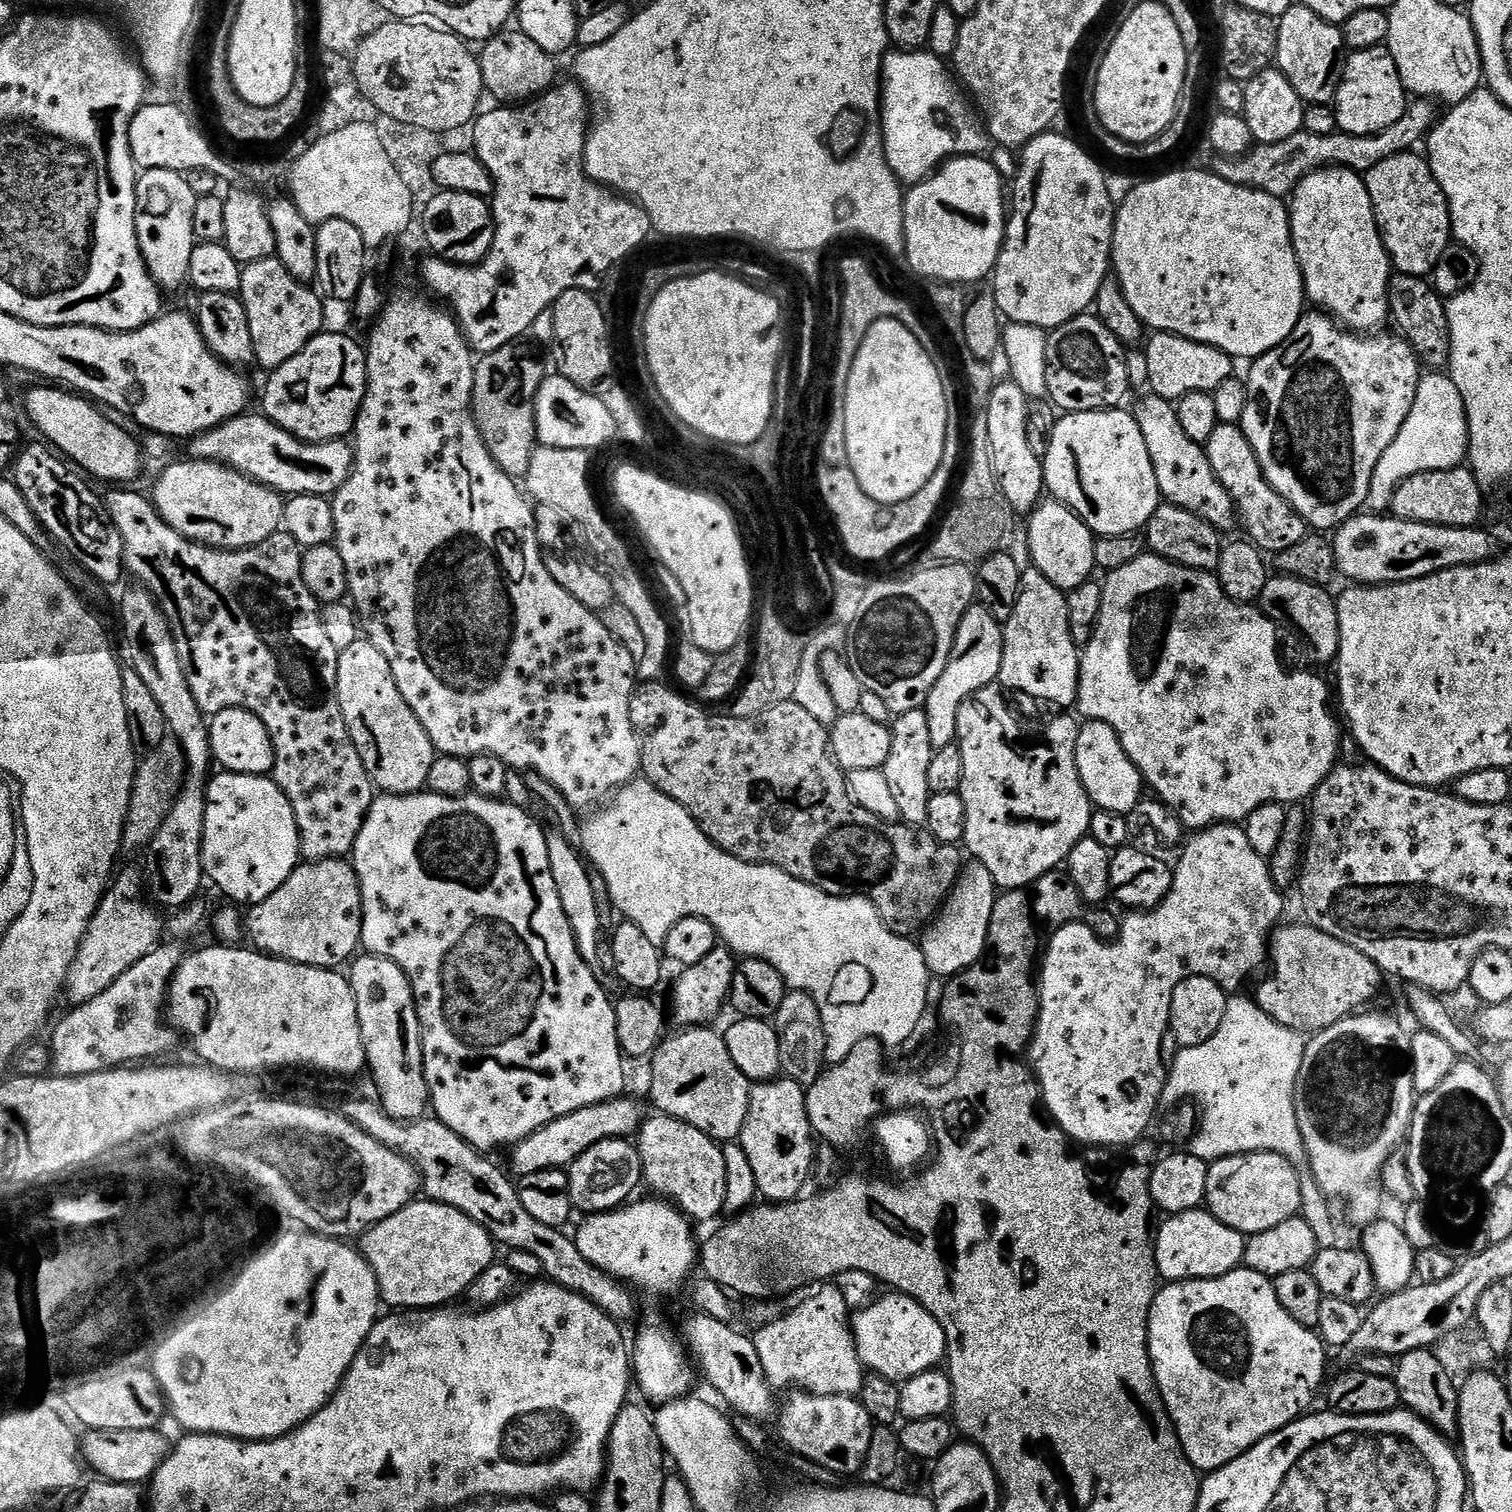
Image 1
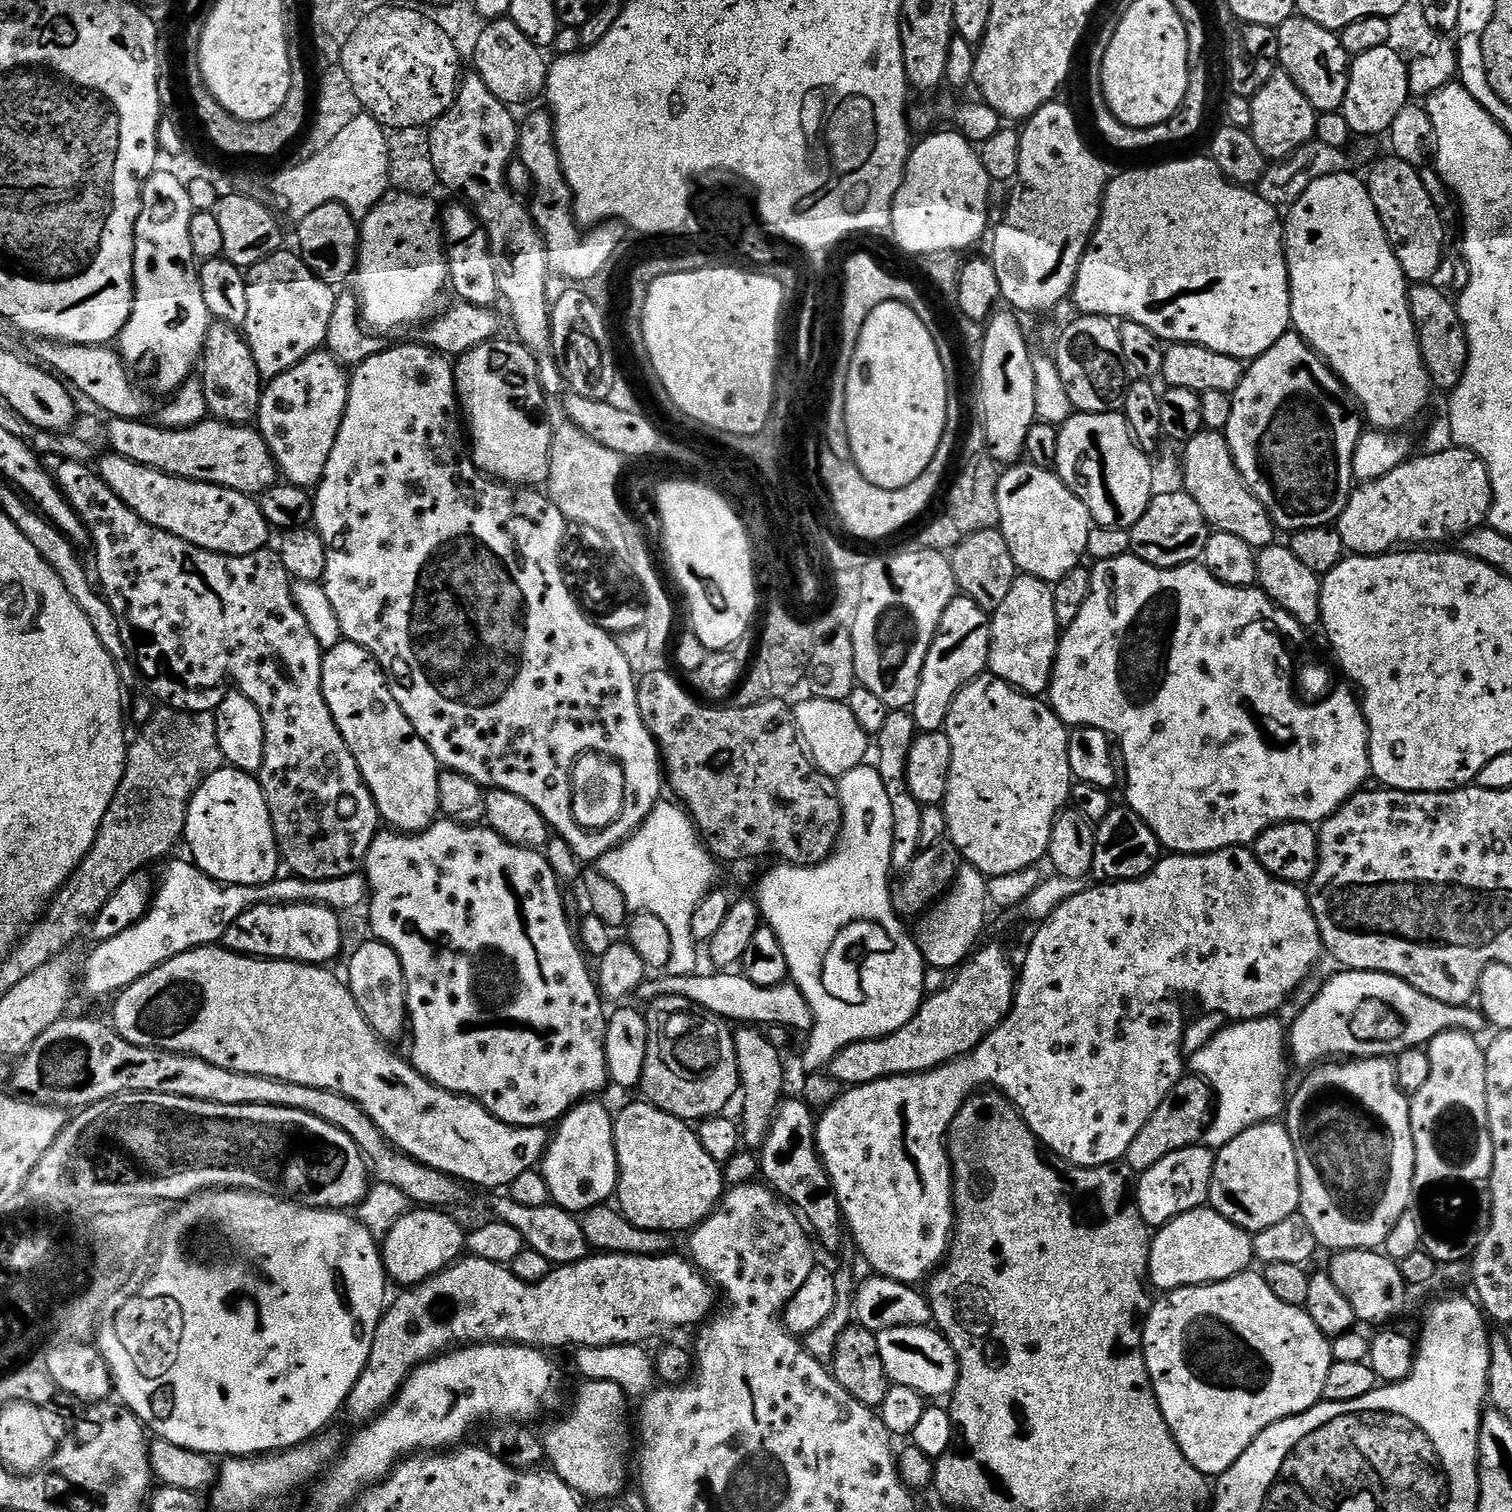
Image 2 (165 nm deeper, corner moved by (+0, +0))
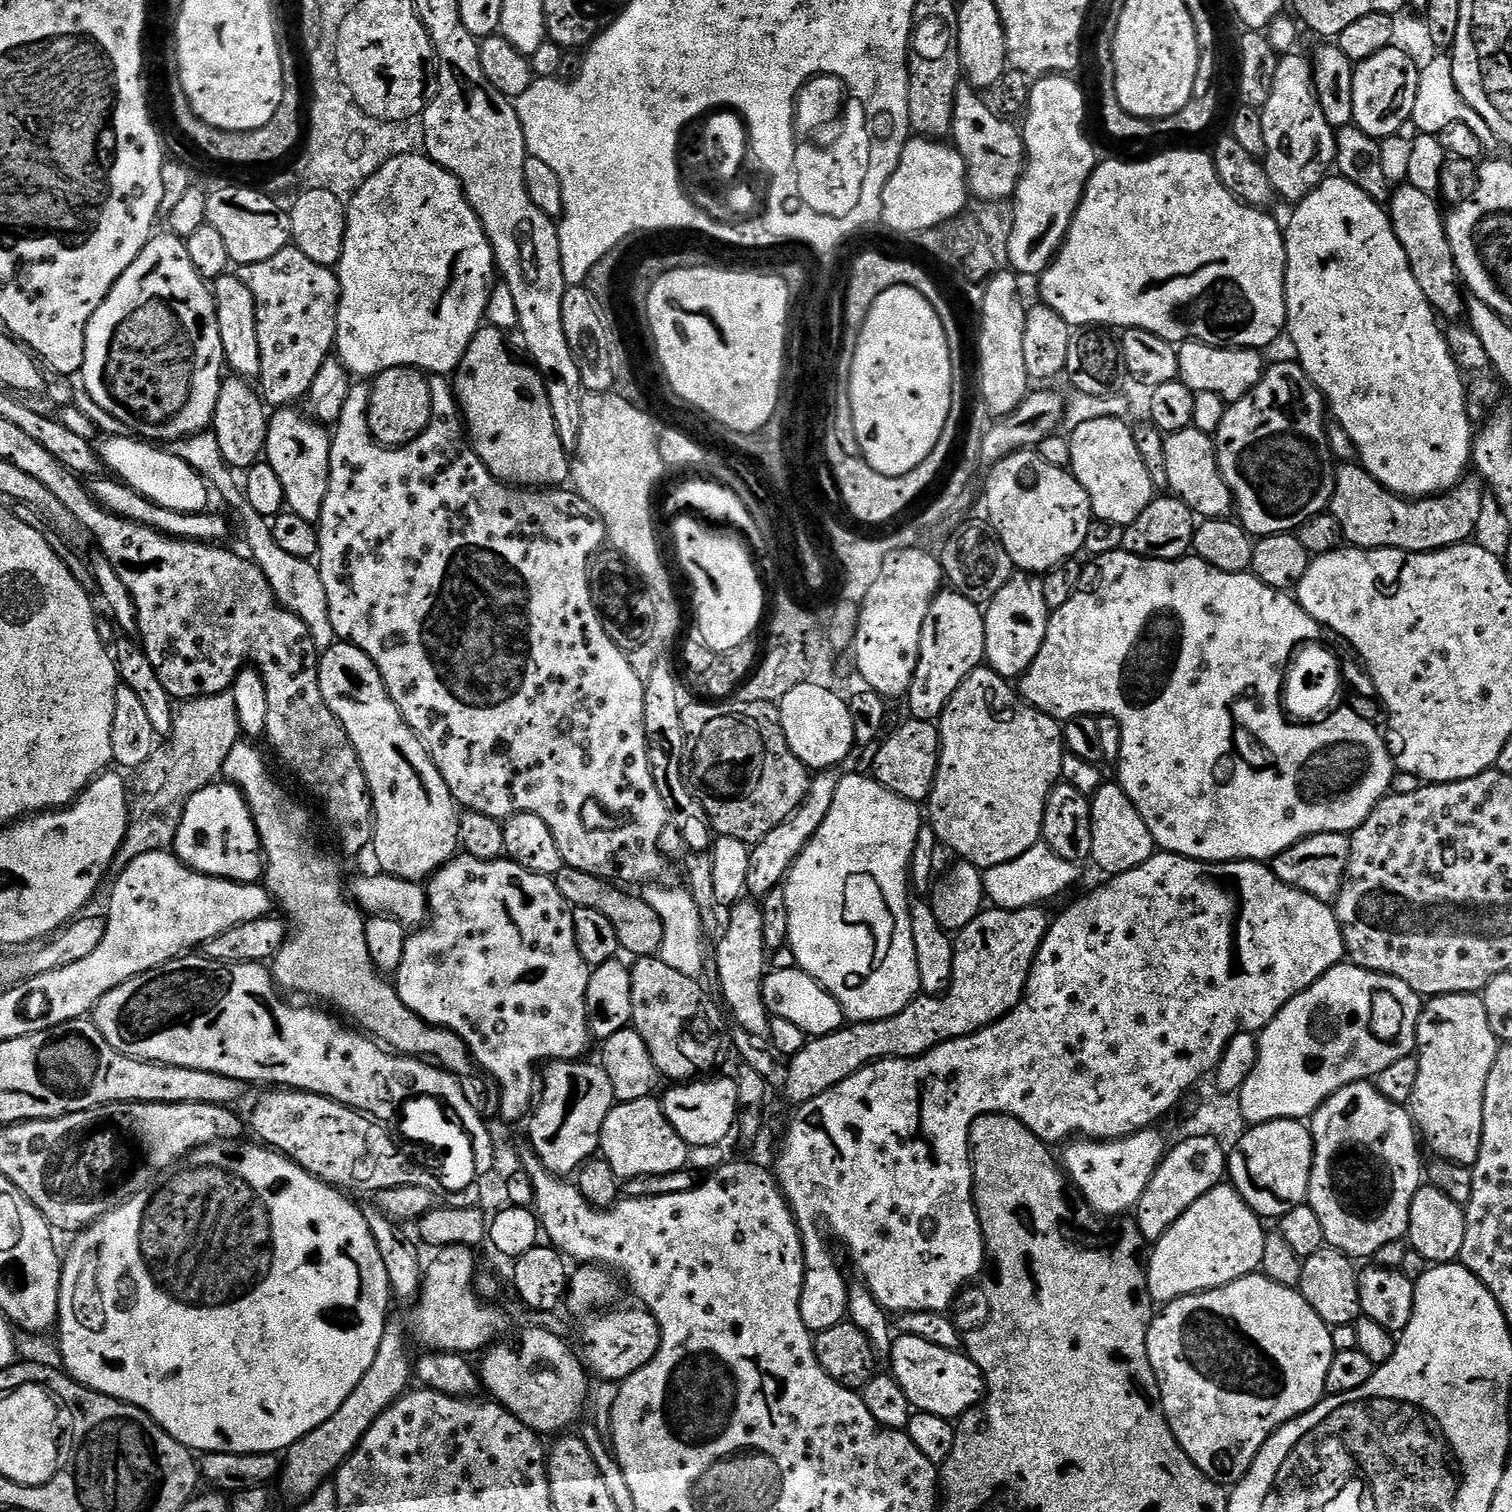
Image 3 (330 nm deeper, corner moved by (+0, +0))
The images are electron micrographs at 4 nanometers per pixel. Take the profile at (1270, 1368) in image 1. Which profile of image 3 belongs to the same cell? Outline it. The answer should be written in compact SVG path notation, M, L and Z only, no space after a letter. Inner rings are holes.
M1263 1274L1243 1276L1221 1288L1213 1288L1210 1292L1195 1292L1193 1296L1179 1296L1177 1300L1167 1301L1164 1308L1155 1313L1152 1325L1148 1327L1148 1357L1152 1369L1156 1372L1156 1380L1160 1383L1160 1397L1164 1403L1164 1413L1180 1449L1194 1461L1210 1479L1225 1486L1235 1486L1248 1471L1254 1458L1262 1450L1272 1433L1284 1424L1301 1416L1321 1400L1325 1399L1326 1373L1330 1371L1330 1362L1336 1357L1332 1341L1332 1329L1314 1310L1310 1310L1310 1302L1302 1298L1300 1291L1286 1286L1278 1286L1278 1282L1270 1282Z

